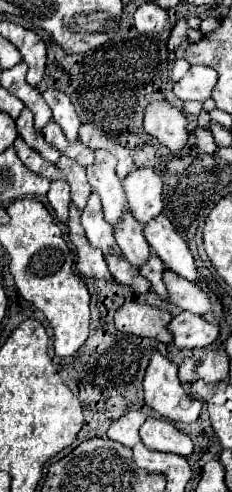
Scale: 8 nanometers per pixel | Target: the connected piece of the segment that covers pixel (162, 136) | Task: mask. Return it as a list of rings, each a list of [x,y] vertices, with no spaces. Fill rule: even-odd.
[[[150,102],[144,112],[144,130],[170,150],[182,150],[188,140],[186,116],[170,102]]]

